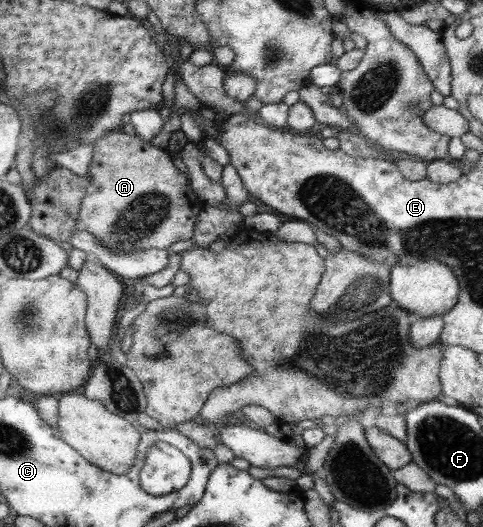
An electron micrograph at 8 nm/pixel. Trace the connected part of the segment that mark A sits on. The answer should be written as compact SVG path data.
M119 128L106 132L92 144L94 154L88 171L92 180L82 198L78 217L88 232L100 238L107 249L125 253L140 249L167 250L173 243L187 241L192 237L197 217L205 203L195 194L186 175L174 166L166 149L126 134Z

